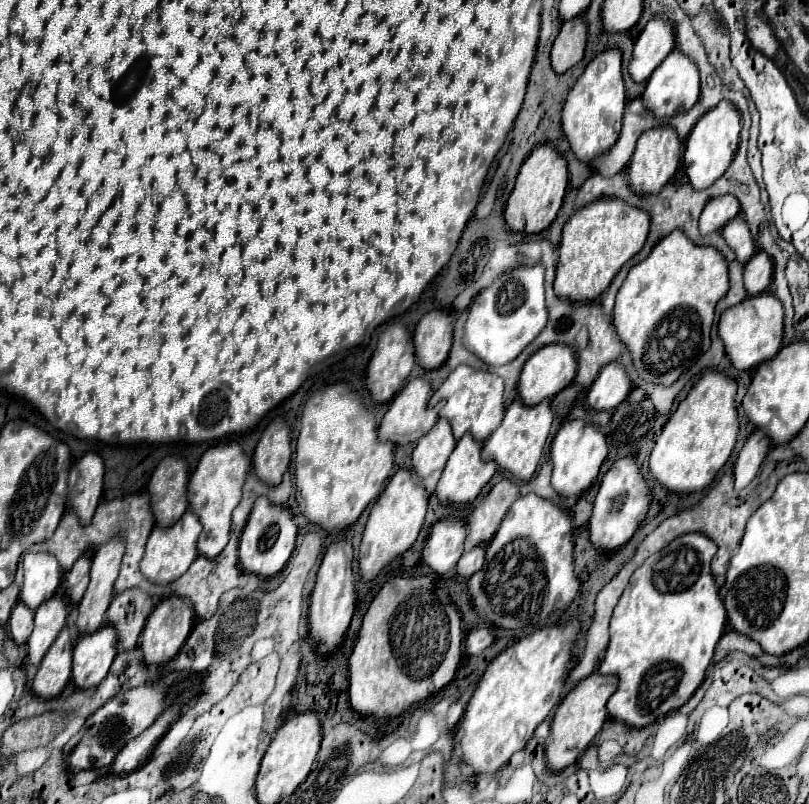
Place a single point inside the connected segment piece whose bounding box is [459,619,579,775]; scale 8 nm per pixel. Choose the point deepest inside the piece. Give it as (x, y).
(521, 685)

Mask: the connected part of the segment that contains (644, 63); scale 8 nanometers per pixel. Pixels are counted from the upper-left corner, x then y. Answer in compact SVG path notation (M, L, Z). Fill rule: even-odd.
M651 19L643 33L639 35L629 63L629 73L635 83L643 83L651 73L663 63L663 59L673 51L673 27L665 19Z

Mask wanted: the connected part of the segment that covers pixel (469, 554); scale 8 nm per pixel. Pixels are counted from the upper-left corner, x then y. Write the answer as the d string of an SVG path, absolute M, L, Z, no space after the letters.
M479 545L473 551L465 551L465 555L461 557L461 563L457 565L457 575L469 579L473 573L477 573L483 567L485 561L485 547Z

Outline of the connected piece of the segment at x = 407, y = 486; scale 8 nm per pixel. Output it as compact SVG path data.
M399 469L375 501L363 531L363 539L359 545L359 573L363 581L373 581L385 565L389 565L395 557L403 555L407 549L413 547L425 521L425 511L427 493L419 487L419 479L411 471Z

